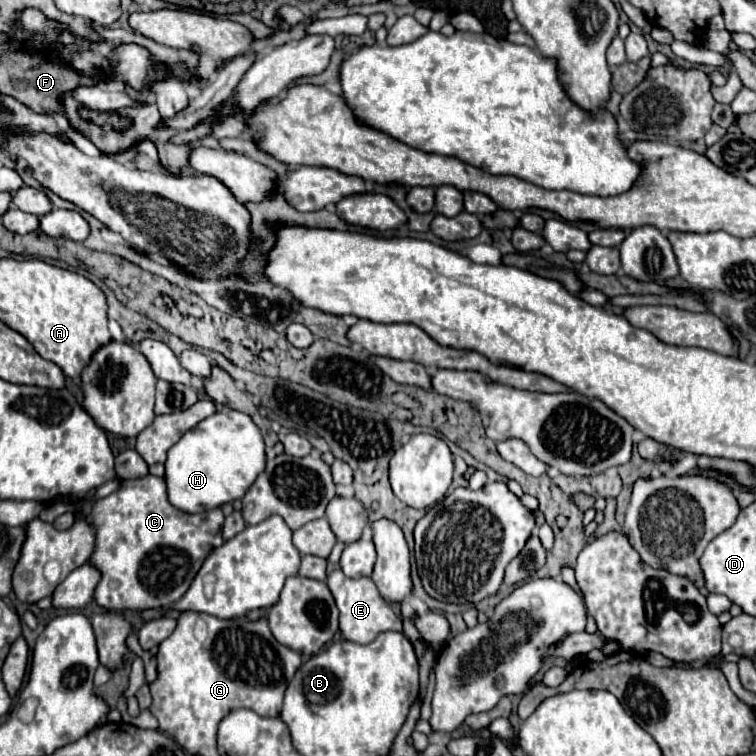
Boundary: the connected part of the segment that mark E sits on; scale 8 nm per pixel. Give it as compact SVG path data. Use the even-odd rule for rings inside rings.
M336 569L328 575L326 583L340 609L340 631L348 641L370 643L382 631L402 631L402 621L396 617L396 613L390 609L390 605L380 597L380 593L370 577L350 579L340 569Z

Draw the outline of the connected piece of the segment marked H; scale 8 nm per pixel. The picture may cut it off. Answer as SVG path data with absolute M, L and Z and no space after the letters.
M230 409L224 413L216 411L184 433L184 437L168 451L164 479L170 503L176 509L182 509L184 513L202 513L242 499L264 467L266 453L260 429L250 415Z

